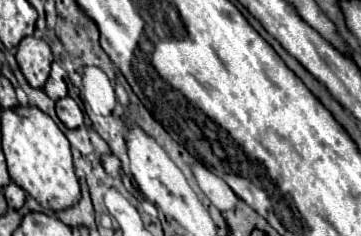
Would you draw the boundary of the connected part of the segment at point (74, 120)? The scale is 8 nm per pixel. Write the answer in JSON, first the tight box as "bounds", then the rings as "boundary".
{"bounds":[57,96,83,128],"boundary":[[[69,96],[61,98],[57,102],[57,118],[67,126],[67,128],[79,128],[83,124],[83,112],[77,106],[77,102]]]}

